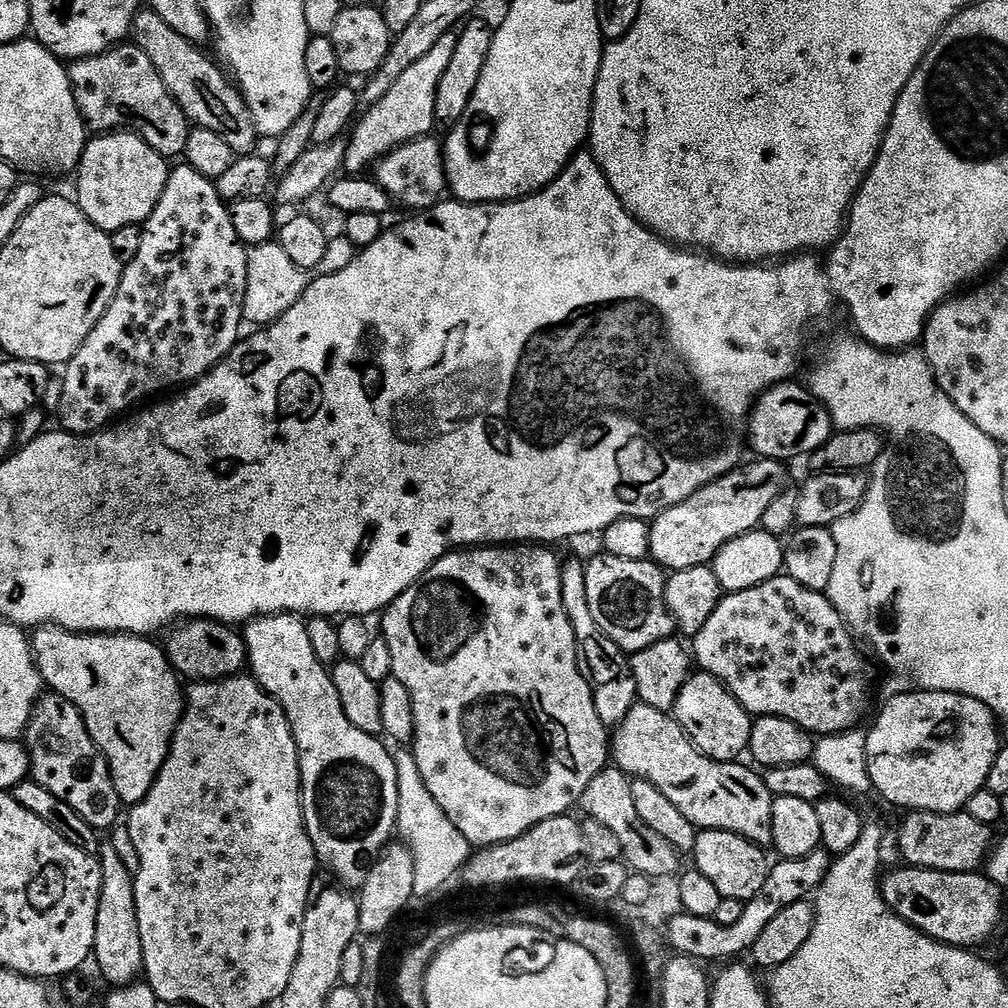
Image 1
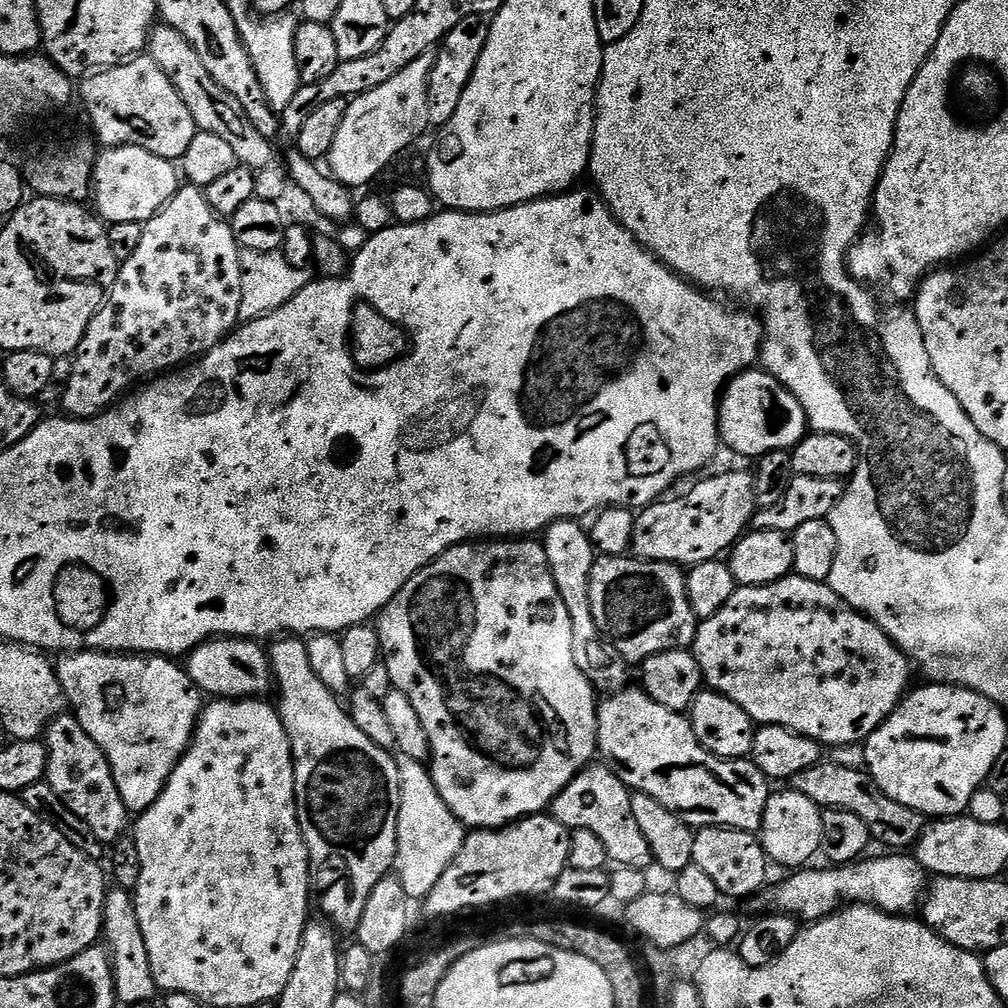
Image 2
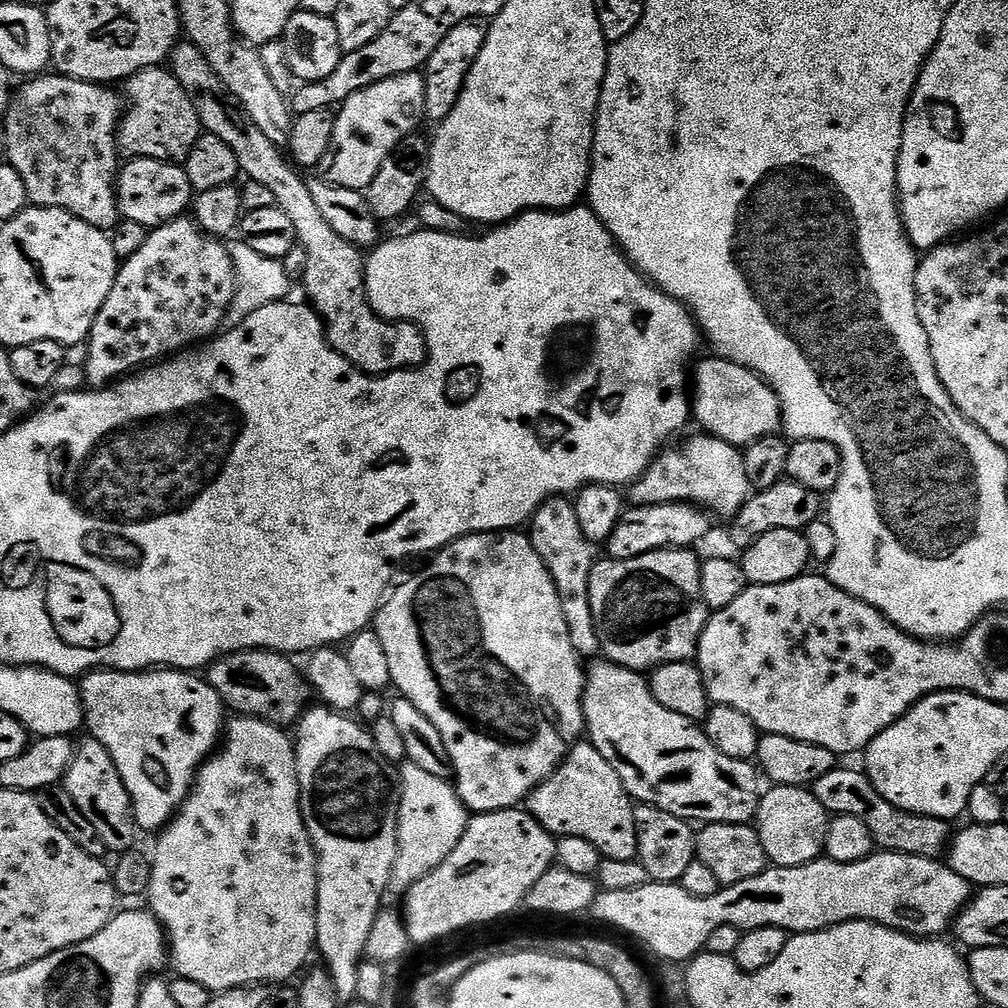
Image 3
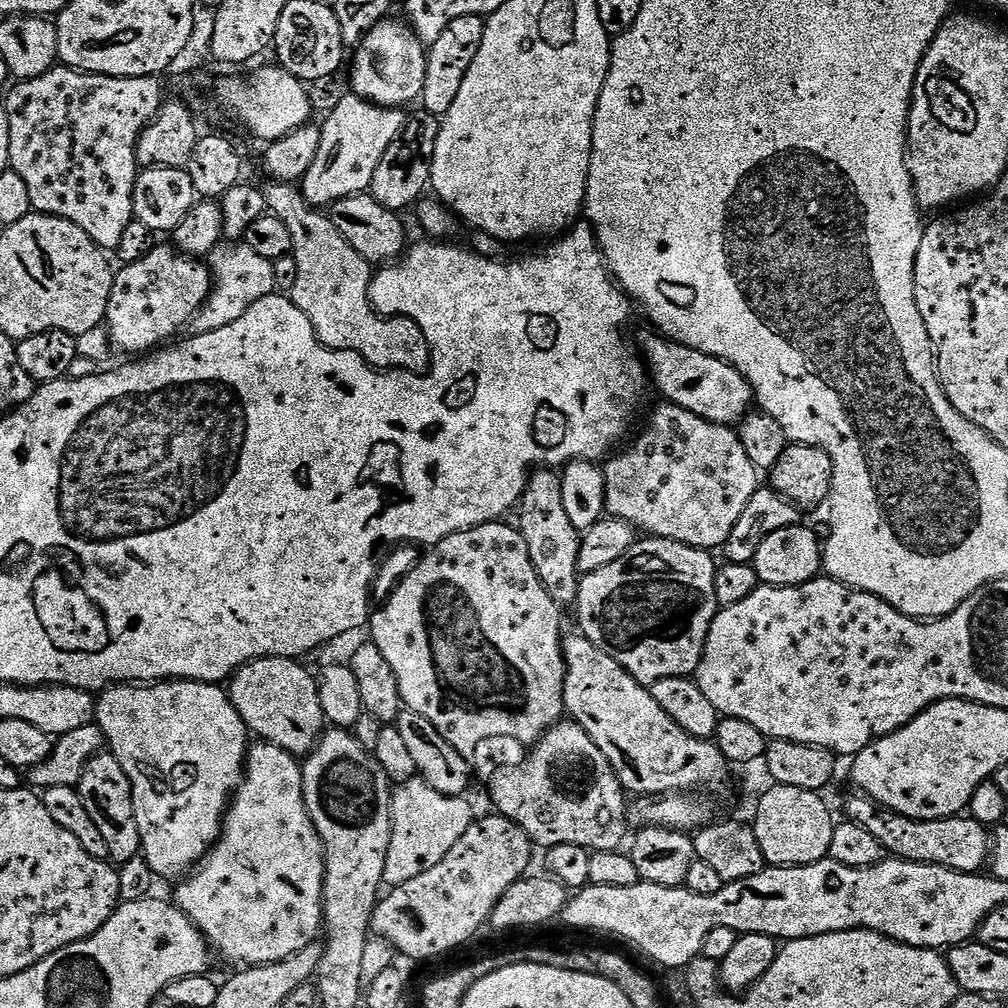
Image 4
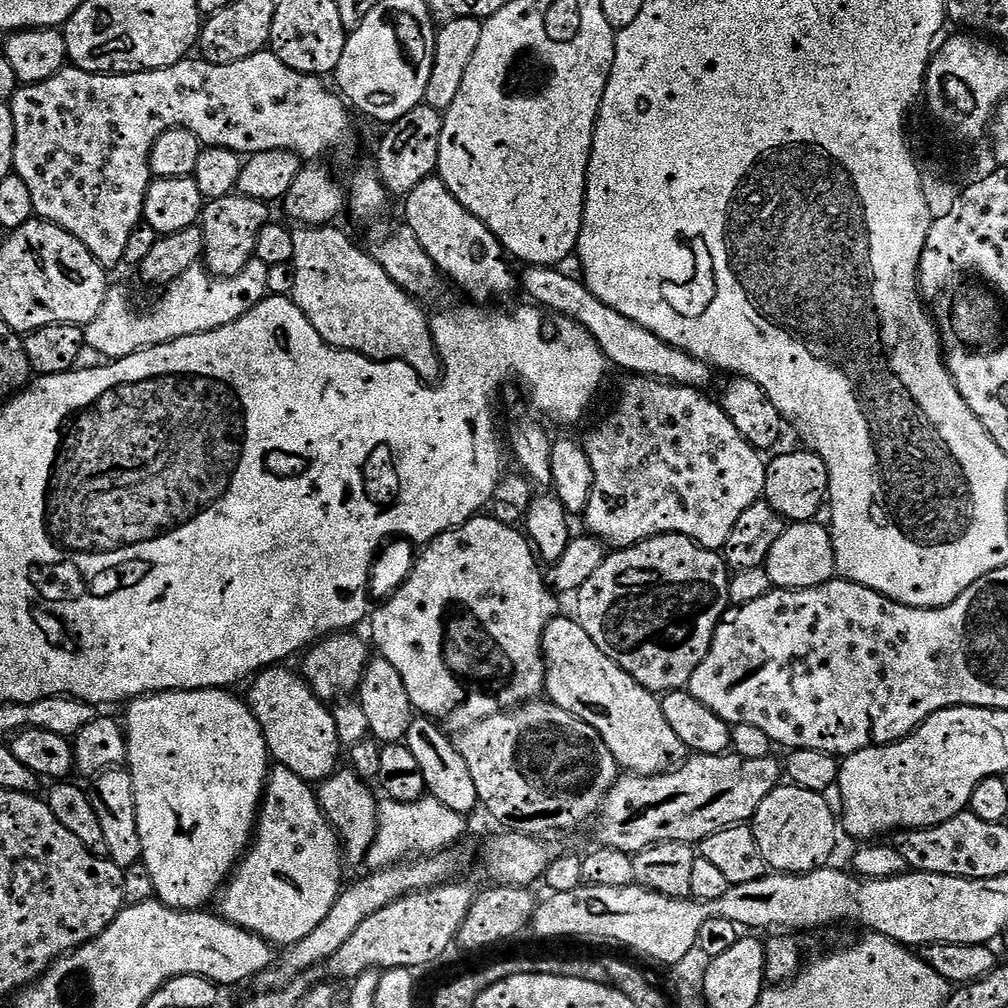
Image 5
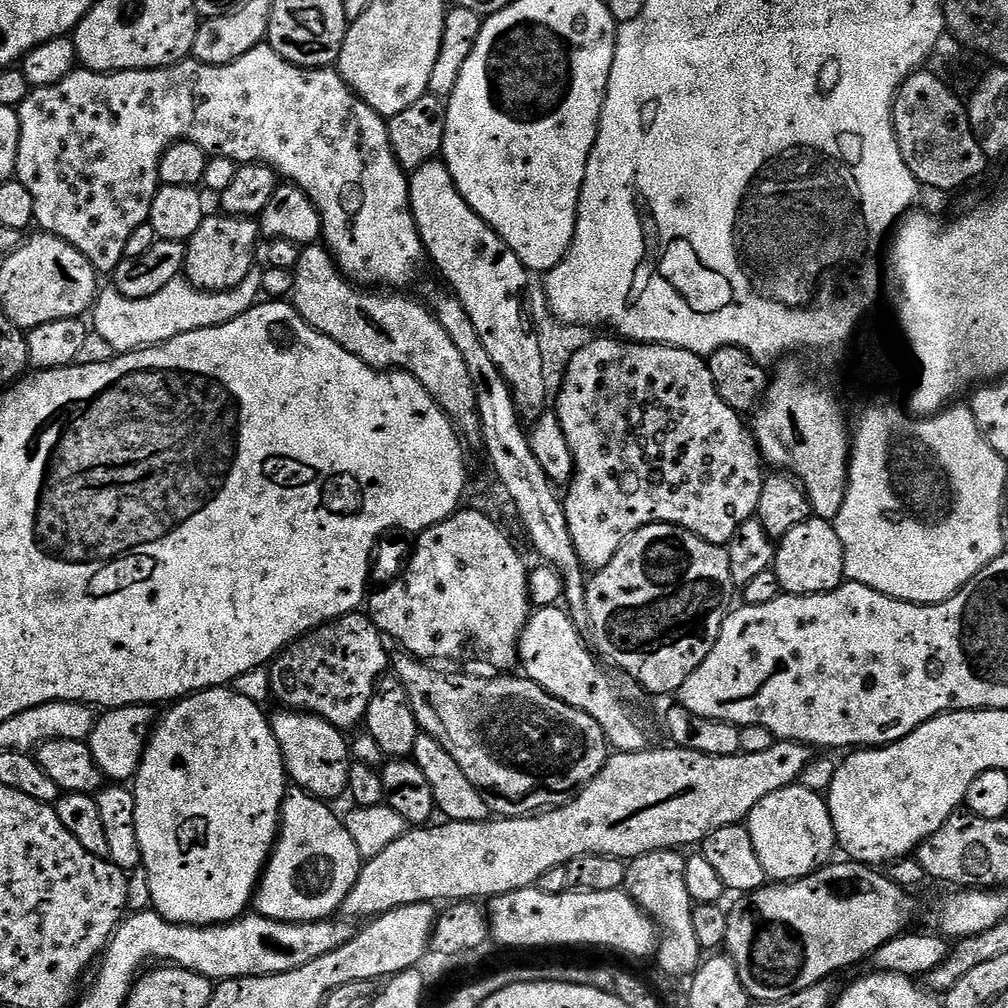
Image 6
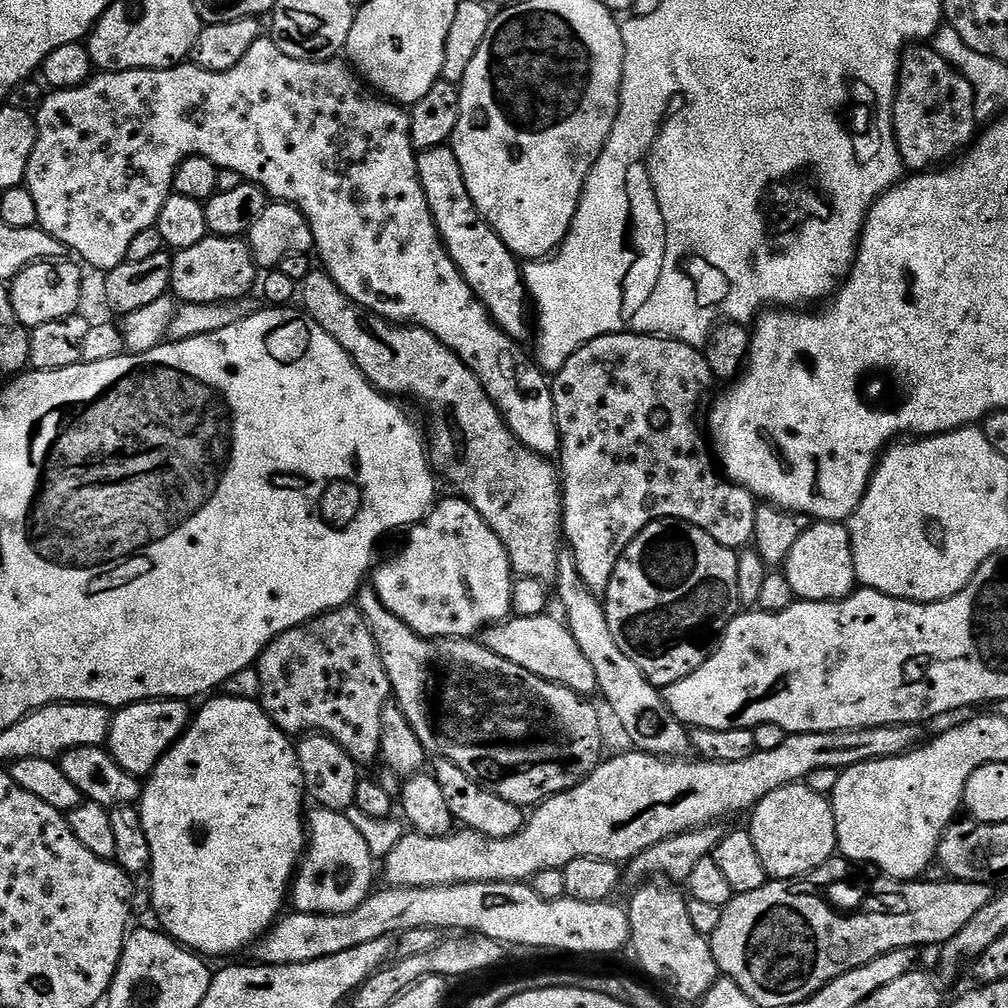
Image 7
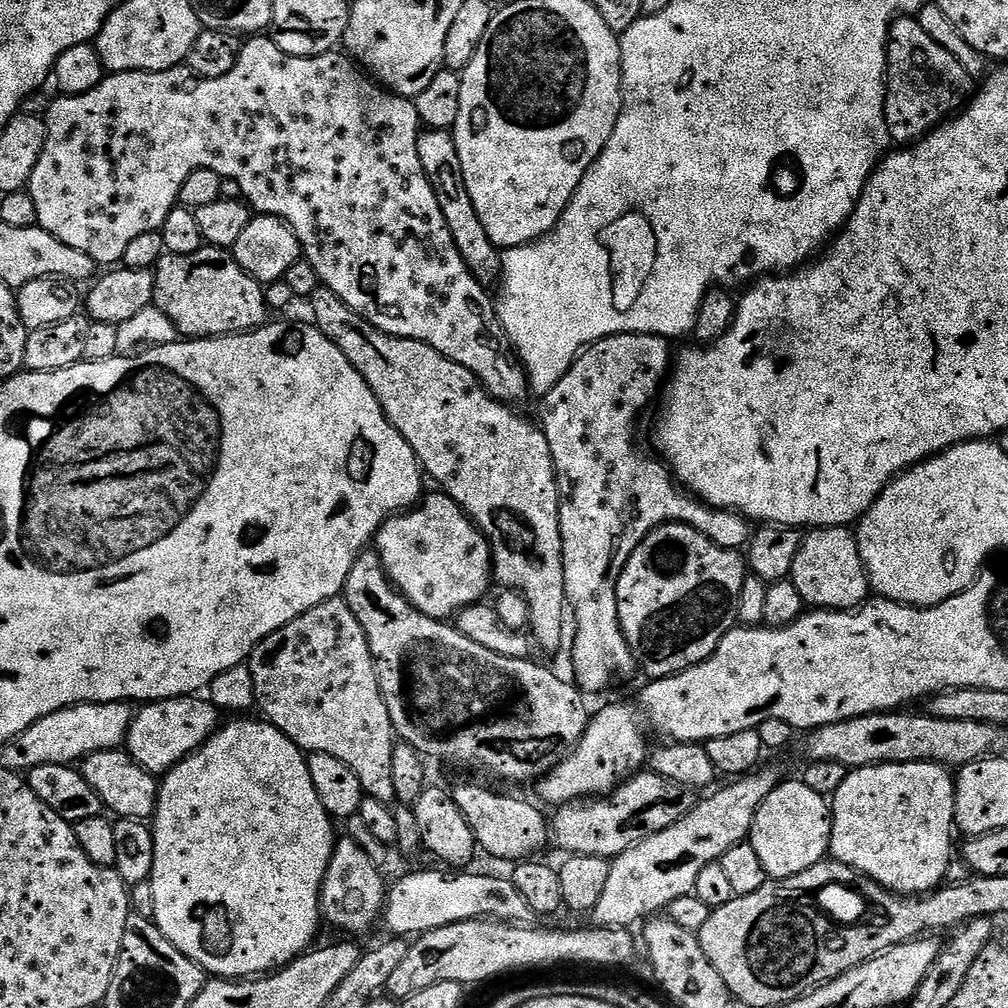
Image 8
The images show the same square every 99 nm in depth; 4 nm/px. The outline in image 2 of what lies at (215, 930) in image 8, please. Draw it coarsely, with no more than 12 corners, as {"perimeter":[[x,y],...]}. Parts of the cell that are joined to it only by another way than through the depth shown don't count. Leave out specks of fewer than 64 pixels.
{"perimeter":[[85,650],[56,676],[144,812],[202,693],[167,656]]}

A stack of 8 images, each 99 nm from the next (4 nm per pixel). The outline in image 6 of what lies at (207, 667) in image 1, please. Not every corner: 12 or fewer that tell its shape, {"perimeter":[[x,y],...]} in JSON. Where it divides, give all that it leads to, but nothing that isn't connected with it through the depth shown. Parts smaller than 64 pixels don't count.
{"perimeter":[[273,711],[289,781],[333,802],[348,790],[349,737],[312,712]]}

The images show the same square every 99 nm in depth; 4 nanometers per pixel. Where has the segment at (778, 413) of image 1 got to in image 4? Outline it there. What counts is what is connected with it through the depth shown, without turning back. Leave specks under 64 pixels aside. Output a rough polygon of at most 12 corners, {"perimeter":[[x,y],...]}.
{"perimeter":[[655,335],[639,347],[661,397],[715,424],[754,404],[734,366]]}

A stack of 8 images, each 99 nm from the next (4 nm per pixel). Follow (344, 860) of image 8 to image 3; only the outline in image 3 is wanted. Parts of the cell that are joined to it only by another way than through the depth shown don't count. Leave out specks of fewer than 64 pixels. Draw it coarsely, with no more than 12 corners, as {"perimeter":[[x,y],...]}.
{"perimeter":[[237,715],[146,901],[209,993],[316,943],[296,746]]}

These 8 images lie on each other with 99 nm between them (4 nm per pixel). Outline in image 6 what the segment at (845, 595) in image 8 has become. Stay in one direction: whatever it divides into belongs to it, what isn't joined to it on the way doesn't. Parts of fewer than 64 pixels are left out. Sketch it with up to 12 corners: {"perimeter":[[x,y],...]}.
{"perimeter":[[830,520],[794,526],[776,545],[781,589],[817,596],[845,583]]}

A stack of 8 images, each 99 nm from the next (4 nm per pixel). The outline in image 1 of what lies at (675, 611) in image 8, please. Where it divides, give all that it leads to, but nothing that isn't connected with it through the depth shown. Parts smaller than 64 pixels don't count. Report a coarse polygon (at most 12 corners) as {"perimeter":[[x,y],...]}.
{"perimeter":[[584,564],[594,622],[626,654],[673,639],[665,569]]}

